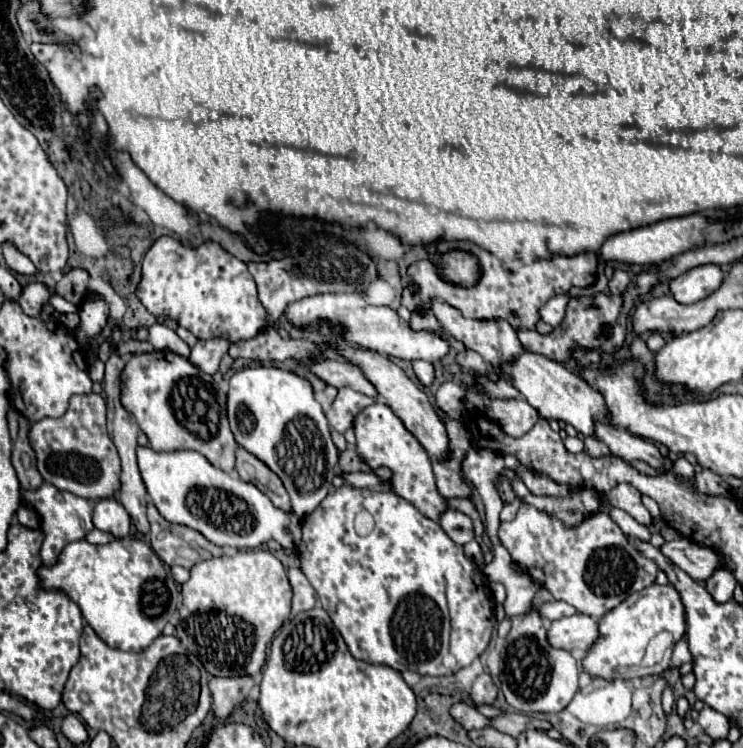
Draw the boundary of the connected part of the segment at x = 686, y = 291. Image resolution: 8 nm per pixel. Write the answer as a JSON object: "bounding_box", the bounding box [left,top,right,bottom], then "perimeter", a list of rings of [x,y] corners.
{"bounding_box":[670,265,722,305],"perimeter":[[[700,265],[670,281],[670,293],[678,303],[690,305],[706,299],[722,285],[722,271],[718,265]]]}

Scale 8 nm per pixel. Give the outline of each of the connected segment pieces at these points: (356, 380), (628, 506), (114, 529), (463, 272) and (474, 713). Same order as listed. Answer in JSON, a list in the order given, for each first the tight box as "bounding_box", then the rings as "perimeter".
[{"bounding_box":[310,359,380,399],"perimeter":[[[324,359],[318,363],[310,365],[312,373],[316,373],[320,379],[324,379],[328,385],[332,387],[350,387],[354,391],[360,391],[372,399],[378,399],[380,393],[376,391],[376,387],[366,379],[366,375],[362,373],[360,367],[350,365],[350,363],[340,363],[334,359]]]},{"bounding_box":[608,483,652,527],"perimeter":[[[626,483],[616,485],[608,493],[608,499],[610,499],[610,505],[614,505],[614,507],[626,511],[626,513],[630,513],[638,523],[642,523],[646,527],[652,523],[652,517],[650,517],[648,509],[640,501],[640,493],[632,485],[626,485]]]},{"bounding_box":[94,497,132,537],"perimeter":[[[114,497],[110,499],[100,499],[94,507],[94,527],[100,531],[112,533],[114,537],[126,537],[130,533],[132,519],[124,505],[116,501]]]},{"bounding_box":[432,251,478,287],"perimeter":[[[450,251],[446,255],[434,253],[432,261],[436,263],[440,275],[456,285],[462,287],[470,287],[478,281],[478,259],[470,253],[462,253],[462,251]]]},{"bounding_box":[450,703,492,731],"perimeter":[[[456,703],[452,709],[450,709],[452,717],[464,725],[466,731],[472,731],[472,729],[484,729],[484,727],[492,727],[492,721],[488,717],[484,717],[476,707],[472,705],[466,705],[466,703]]]}]

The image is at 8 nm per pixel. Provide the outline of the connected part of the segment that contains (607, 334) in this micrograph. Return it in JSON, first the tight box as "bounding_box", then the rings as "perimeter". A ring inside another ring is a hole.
{"bounding_box":[518,277,642,363],"perimeter":[[[638,277],[632,279],[628,291],[622,297],[606,297],[602,293],[594,297],[578,297],[570,299],[564,321],[554,327],[552,333],[540,335],[536,331],[518,331],[518,339],[528,353],[540,353],[556,363],[582,363],[584,349],[600,351],[600,353],[614,353],[614,349],[622,349],[628,335],[628,311],[632,309],[636,297],[642,293]]]}

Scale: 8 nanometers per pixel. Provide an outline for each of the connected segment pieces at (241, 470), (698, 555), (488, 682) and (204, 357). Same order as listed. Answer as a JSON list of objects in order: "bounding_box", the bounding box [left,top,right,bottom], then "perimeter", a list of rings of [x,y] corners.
[{"bounding_box":[236,447,292,511],"perimeter":[[[238,447],[238,451],[236,451],[236,473],[244,481],[250,481],[258,489],[262,489],[262,493],[266,493],[266,497],[270,497],[270,501],[274,505],[278,505],[278,509],[292,511],[290,497],[288,497],[280,477],[266,463],[262,463],[258,457],[248,453],[244,447]]]},{"bounding_box":[660,537,726,581],"perimeter":[[[686,537],[664,543],[660,551],[682,571],[686,571],[694,581],[706,581],[714,573],[714,569],[718,569],[718,565],[726,563],[724,557],[716,551],[698,545],[696,541],[690,541]]]},{"bounding_box":[470,673,498,705],"perimeter":[[[488,673],[478,675],[472,689],[470,689],[470,697],[474,699],[474,703],[492,705],[494,699],[496,699],[496,693],[498,693],[498,689],[496,689],[496,685],[494,685],[494,681],[492,681],[492,677]]]},{"bounding_box":[190,337,232,375],"perimeter":[[[216,337],[216,339],[208,339],[208,341],[198,341],[192,347],[192,355],[190,355],[190,363],[196,365],[198,369],[202,369],[208,375],[214,375],[218,371],[220,359],[224,353],[228,353],[232,341]]]}]

